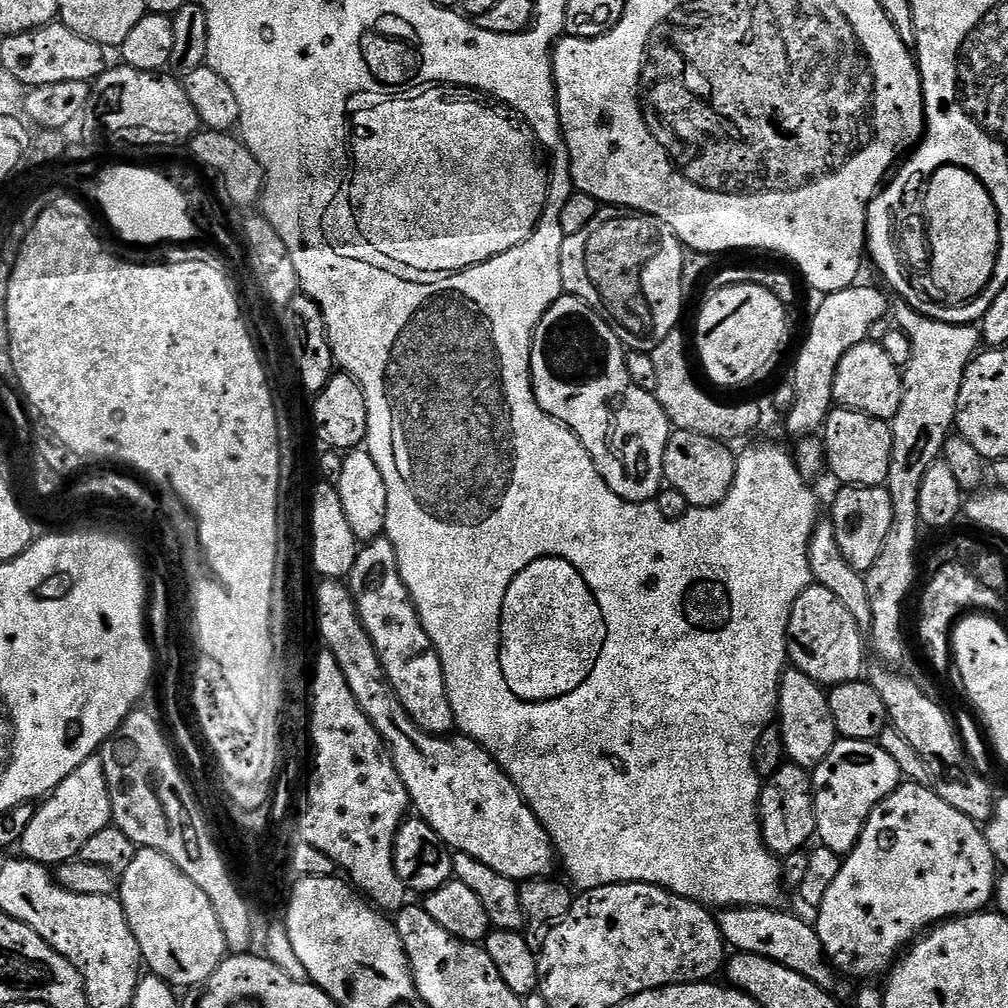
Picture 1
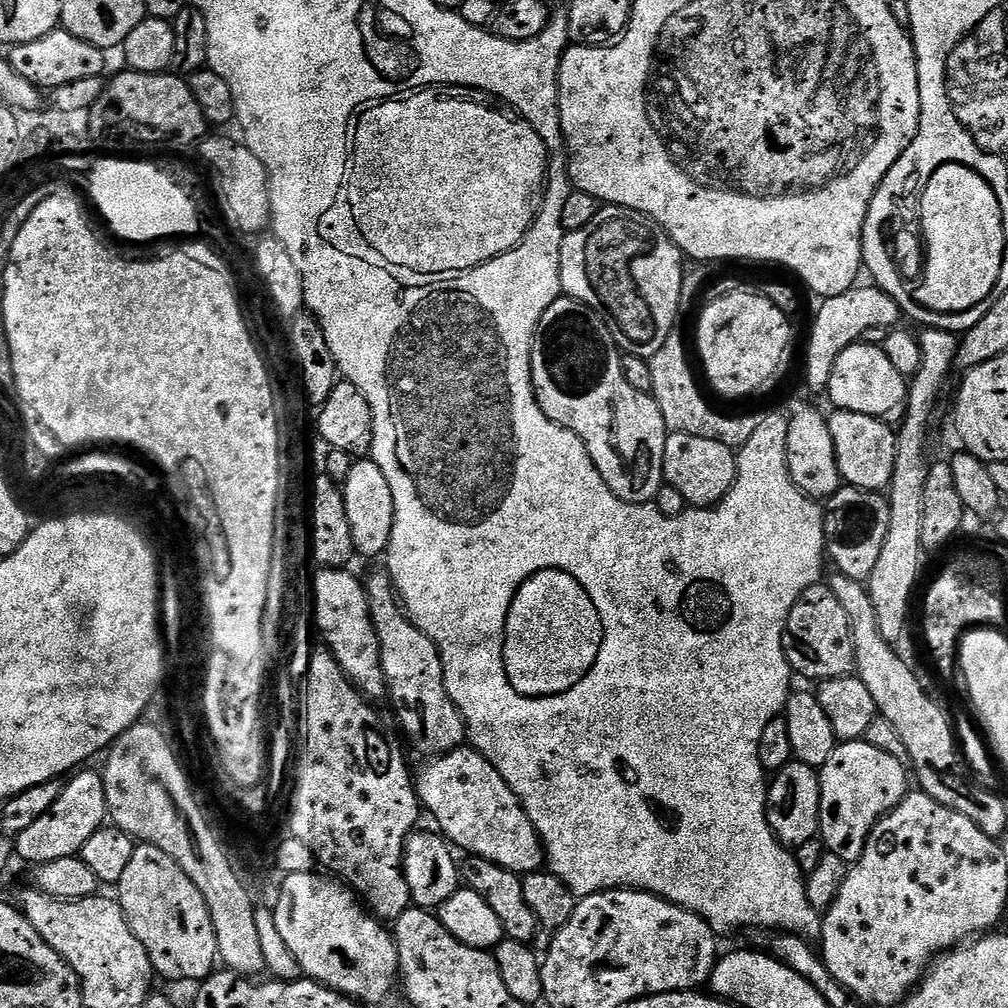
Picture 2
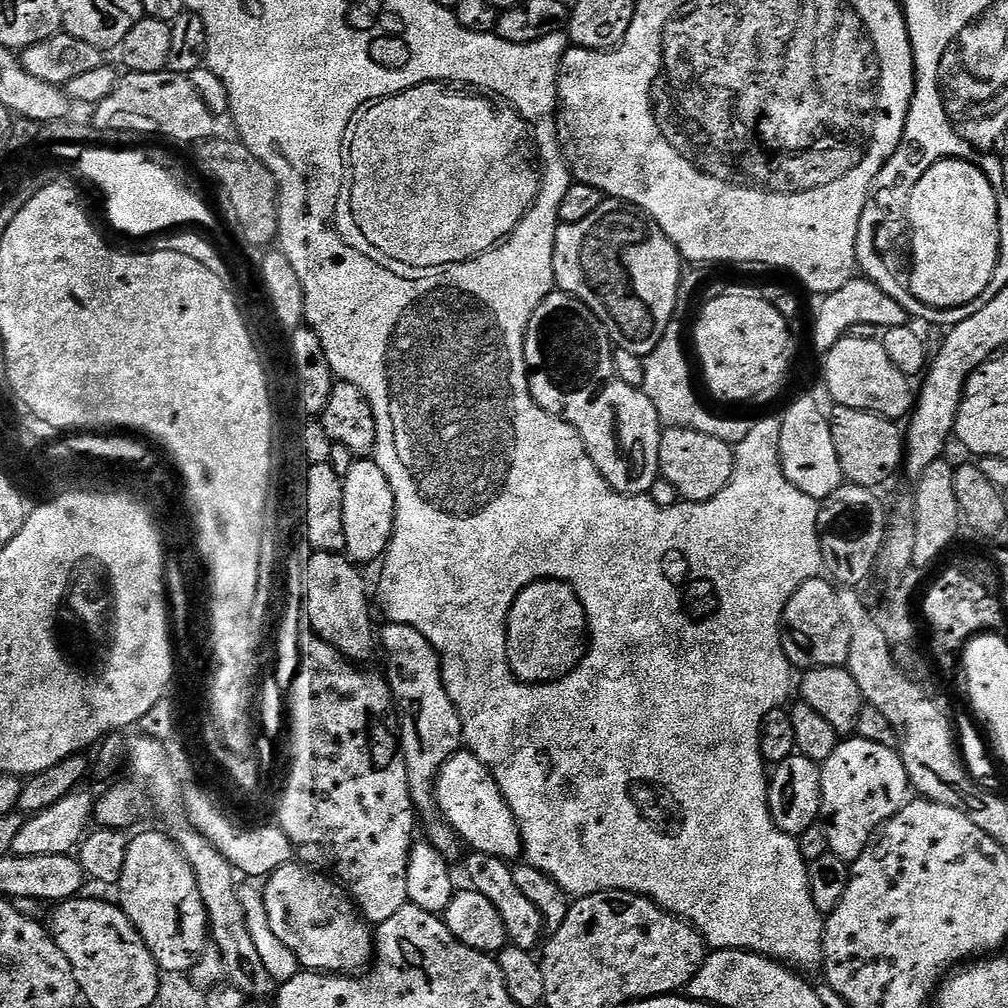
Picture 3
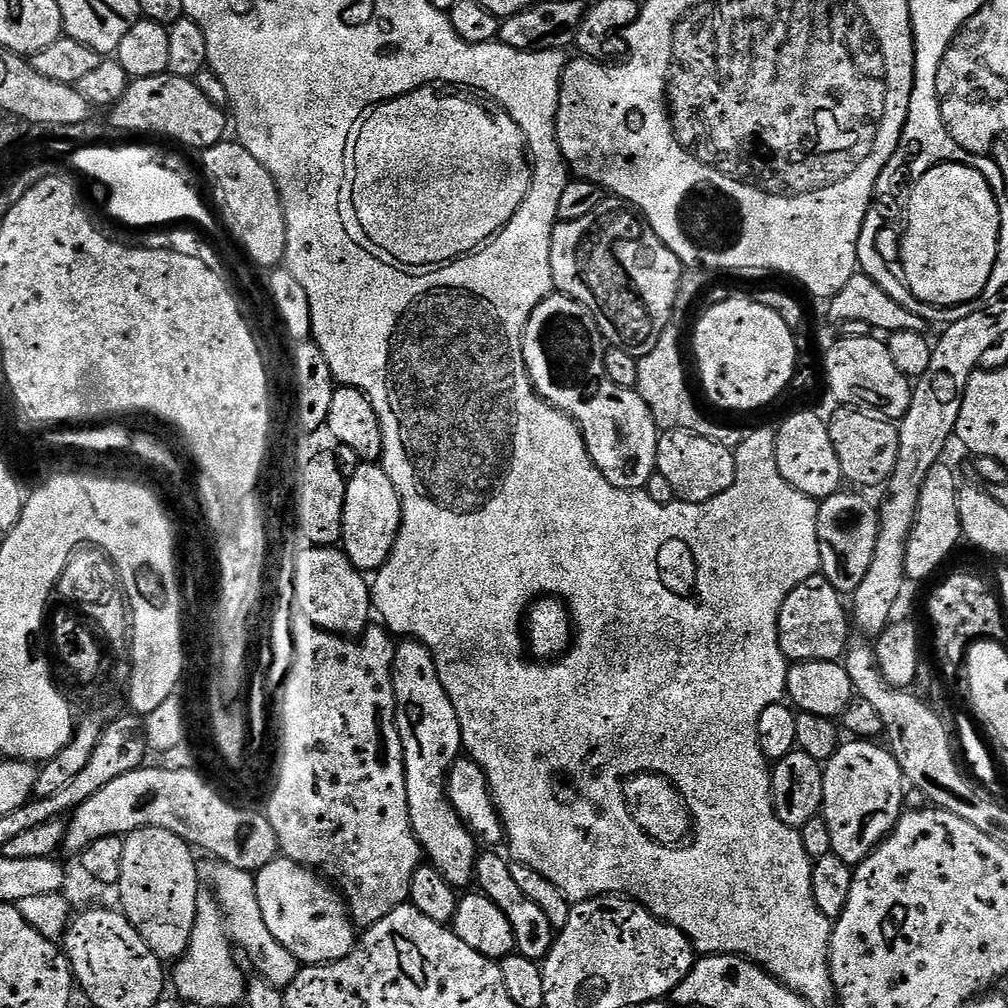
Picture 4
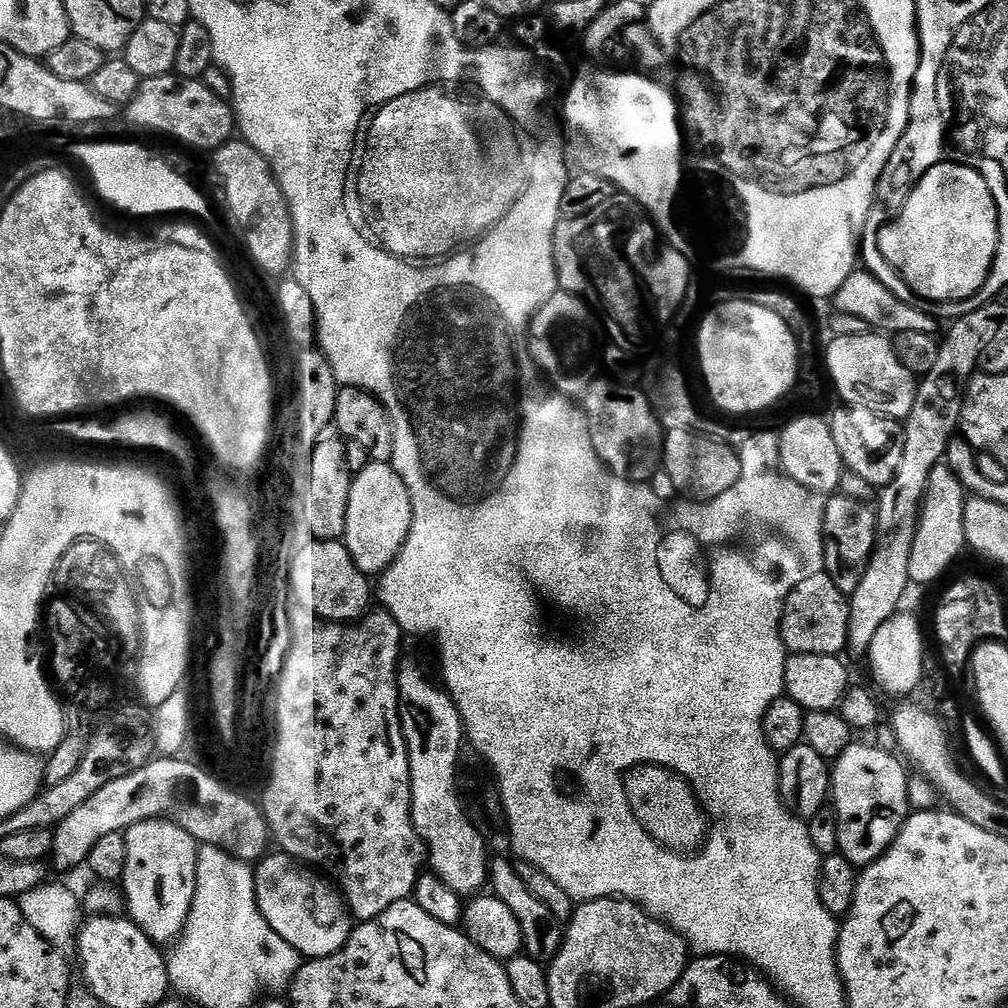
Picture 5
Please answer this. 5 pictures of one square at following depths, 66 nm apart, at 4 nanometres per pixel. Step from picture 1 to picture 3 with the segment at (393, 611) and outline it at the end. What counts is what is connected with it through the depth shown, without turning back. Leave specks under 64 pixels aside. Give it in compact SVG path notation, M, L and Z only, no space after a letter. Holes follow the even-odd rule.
M391 622L385 623L385 625L384 629L382 627L379 629L378 644L382 649L382 656L384 652L385 662L388 663L386 679L392 691L394 715L398 721L400 748L404 751L404 761L408 771L410 798L417 813L435 813L437 811L436 775L440 773L442 766L454 753L461 751L464 744L462 722L454 702L448 697L448 691L444 685L442 670L440 669L440 656L434 650L434 646L430 646L430 642L426 637L418 634L418 630L414 630L410 626L402 626Z

